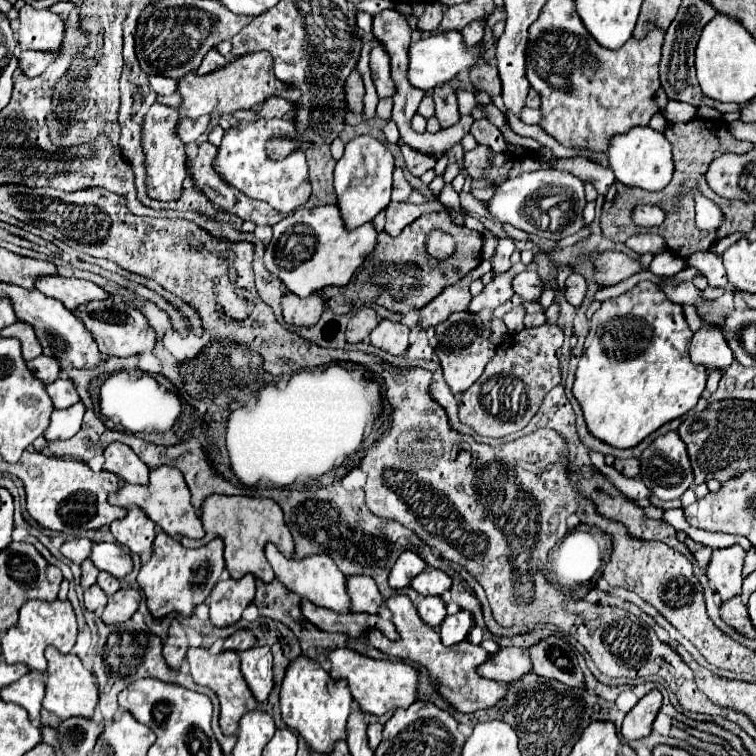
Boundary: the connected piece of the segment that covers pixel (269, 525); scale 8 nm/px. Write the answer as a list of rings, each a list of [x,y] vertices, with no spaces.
[[[216,494],[204,500],[200,508],[200,518],[204,524],[204,538],[200,540],[190,540],[186,536],[180,536],[178,542],[182,542],[188,548],[198,548],[210,542],[216,536],[224,538],[224,560],[226,568],[230,570],[232,578],[240,578],[246,572],[254,574],[256,578],[262,578],[264,582],[274,580],[274,572],[264,556],[264,544],[274,542],[278,550],[282,550],[284,556],[292,556],[294,552],[294,542],[292,534],[284,524],[284,512],[282,508],[270,500],[270,498],[250,498],[250,496],[224,496]]]

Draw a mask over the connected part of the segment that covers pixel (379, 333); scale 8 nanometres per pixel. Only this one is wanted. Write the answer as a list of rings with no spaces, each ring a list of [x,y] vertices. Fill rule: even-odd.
[[[384,318],[372,330],[370,342],[376,348],[388,350],[390,354],[404,354],[406,348],[408,348],[408,334],[410,334],[410,328],[408,326]]]

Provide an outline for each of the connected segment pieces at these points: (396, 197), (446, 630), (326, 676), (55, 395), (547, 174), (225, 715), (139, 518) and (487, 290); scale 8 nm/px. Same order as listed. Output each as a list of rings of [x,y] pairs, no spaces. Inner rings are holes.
[[[396,168],[394,170],[394,188],[392,188],[392,200],[394,202],[404,202],[410,194],[412,194],[412,186],[410,182],[404,178],[404,172],[402,168]]]
[[[460,610],[458,614],[452,614],[452,616],[446,616],[444,622],[440,624],[440,636],[442,636],[442,642],[446,646],[452,646],[460,640],[464,640],[470,632],[474,624],[474,618],[468,610]]]
[[[300,654],[286,666],[280,690],[280,708],[282,720],[306,740],[310,750],[330,752],[336,740],[346,738],[346,718],[352,708],[352,696],[350,688],[346,688],[346,680],[330,680],[330,672],[322,670],[316,660]]]
[[[58,378],[58,380],[54,380],[52,384],[46,386],[46,392],[50,394],[50,398],[54,402],[54,408],[68,408],[68,406],[80,402],[76,384],[70,378]]]
[[[538,170],[538,172],[532,172],[532,174],[522,174],[522,176],[510,178],[508,182],[498,184],[496,196],[488,202],[488,210],[490,210],[490,214],[492,214],[494,220],[498,220],[498,222],[508,222],[508,224],[512,224],[512,226],[516,226],[516,228],[520,228],[520,230],[524,230],[524,232],[528,232],[528,234],[538,234],[538,236],[550,238],[550,240],[560,240],[560,238],[564,238],[564,236],[570,236],[570,234],[580,232],[580,230],[584,228],[584,206],[586,206],[584,182],[582,182],[578,176],[574,176],[574,174],[570,174],[570,172],[562,172],[562,170]],[[546,186],[560,186],[560,190],[566,190],[566,194],[568,194],[568,198],[570,198],[568,212],[566,212],[566,216],[560,220],[560,226],[558,226],[556,232],[550,232],[550,230],[542,232],[538,226],[534,226],[530,214],[526,214],[526,202],[528,202],[528,198],[530,198],[534,192],[538,192],[538,190],[542,190],[542,188],[546,188]]]
[[[188,648],[186,660],[190,664],[190,676],[196,684],[208,686],[210,690],[216,692],[218,700],[220,700],[220,728],[224,734],[234,734],[238,728],[238,720],[242,718],[242,714],[254,710],[258,706],[258,702],[254,700],[248,684],[242,678],[240,672],[240,660],[238,660],[238,652],[230,652],[230,650],[222,650],[218,654],[212,654],[210,648]]]
[[[130,508],[128,514],[110,524],[110,530],[118,544],[126,546],[130,552],[148,560],[152,554],[152,540],[156,536],[156,524],[146,520],[146,514],[138,508]]]
[[[520,261],[513,265],[507,272],[504,272],[504,274],[494,276],[492,282],[486,284],[484,290],[482,290],[476,298],[472,298],[468,310],[470,310],[470,312],[480,312],[480,310],[484,310],[484,308],[488,308],[488,310],[498,308],[500,304],[504,304],[506,300],[510,300],[510,298],[514,296],[514,290],[512,290],[510,280],[520,272],[536,270],[537,264],[534,261],[528,265],[525,265]]]

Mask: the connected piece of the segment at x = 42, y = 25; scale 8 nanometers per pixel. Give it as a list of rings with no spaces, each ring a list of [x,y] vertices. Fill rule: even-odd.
[[[28,4],[20,8],[20,50],[58,50],[62,42],[64,20],[58,14],[50,10],[30,8]]]

